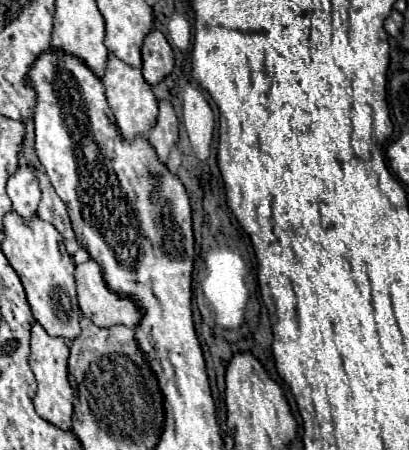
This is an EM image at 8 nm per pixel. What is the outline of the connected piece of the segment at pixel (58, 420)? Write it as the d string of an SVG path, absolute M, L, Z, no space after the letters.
M33 324L31 354L29 354L29 364L37 380L37 392L35 392L33 404L35 404L37 414L43 420L47 420L49 424L61 430L71 430L71 414L73 414L73 390L67 378L67 358L69 358L67 342L49 336L41 324Z

